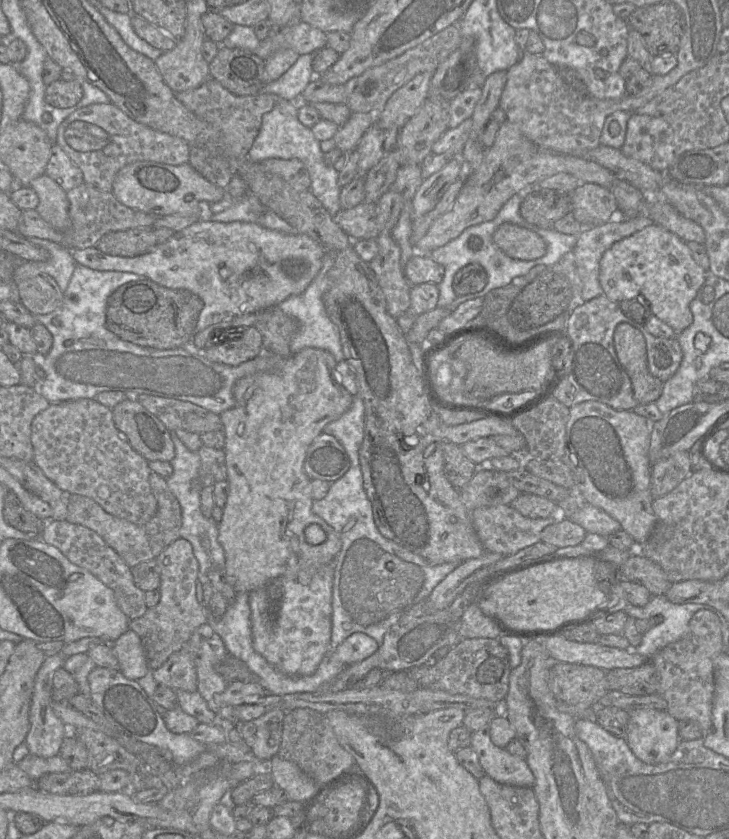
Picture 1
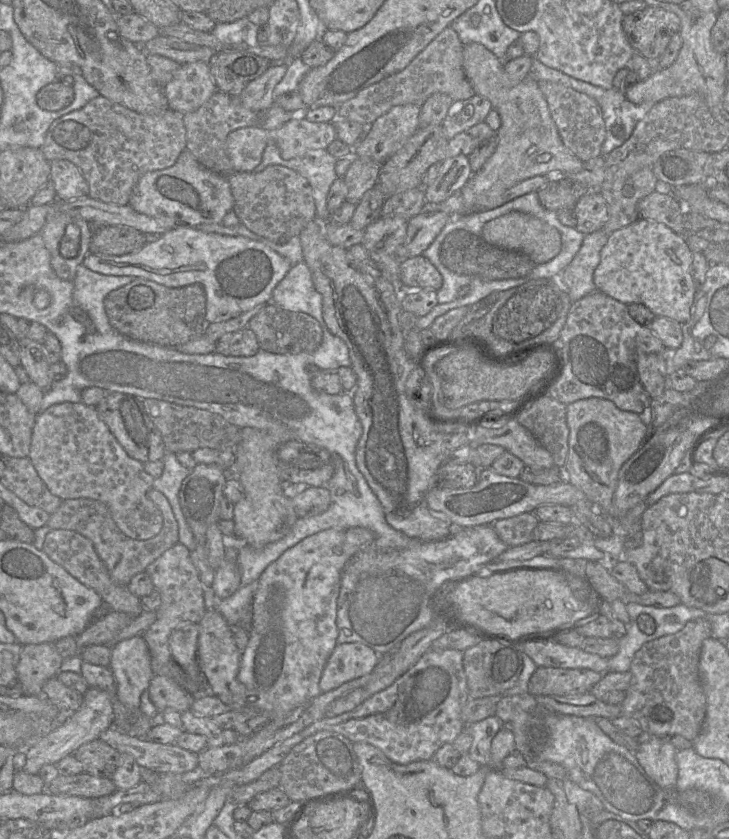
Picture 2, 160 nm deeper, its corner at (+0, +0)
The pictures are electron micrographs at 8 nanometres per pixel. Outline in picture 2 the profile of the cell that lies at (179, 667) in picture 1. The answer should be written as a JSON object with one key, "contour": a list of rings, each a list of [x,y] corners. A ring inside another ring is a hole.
{"contour":[[[154,675],[148,691],[158,712],[171,708],[182,713],[189,710],[195,700],[195,696],[187,693],[173,679],[165,675]]]}

